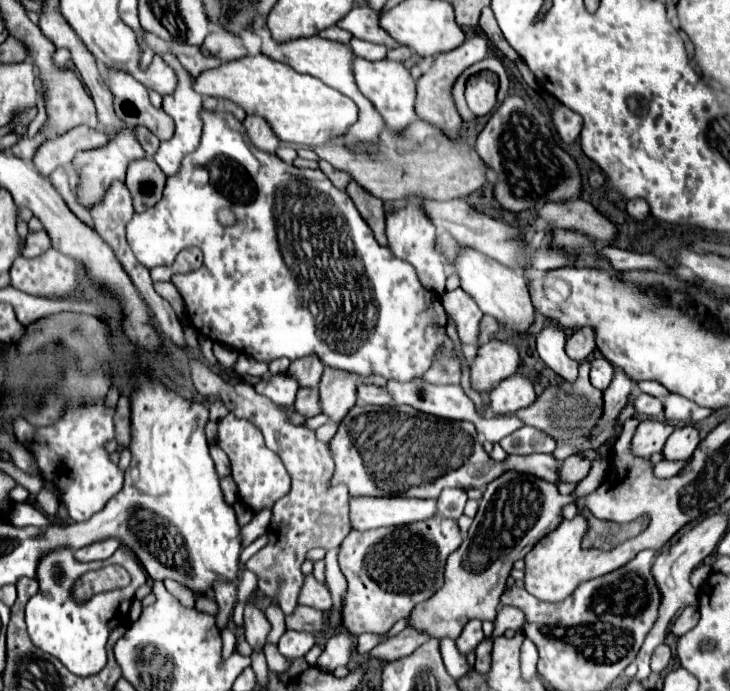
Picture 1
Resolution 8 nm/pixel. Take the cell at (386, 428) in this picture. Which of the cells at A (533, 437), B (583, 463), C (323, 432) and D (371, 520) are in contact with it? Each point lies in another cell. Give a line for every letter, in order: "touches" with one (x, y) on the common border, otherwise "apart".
A: touches (530, 454)
B: touches (559, 472)
C: touches (335, 434)
D: touches (394, 496)

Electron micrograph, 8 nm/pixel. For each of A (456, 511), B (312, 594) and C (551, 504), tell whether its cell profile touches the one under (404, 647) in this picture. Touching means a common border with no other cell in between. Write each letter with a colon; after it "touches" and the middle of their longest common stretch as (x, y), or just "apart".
A: apart
B: apart
C: touches (421, 629)

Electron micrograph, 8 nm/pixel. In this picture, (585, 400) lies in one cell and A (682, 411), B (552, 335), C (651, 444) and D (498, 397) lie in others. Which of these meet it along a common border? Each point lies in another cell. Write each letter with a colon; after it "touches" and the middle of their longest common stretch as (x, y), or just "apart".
A: apart
B: touches (570, 381)
C: apart
D: touches (524, 407)

